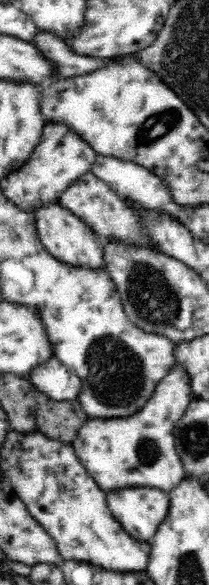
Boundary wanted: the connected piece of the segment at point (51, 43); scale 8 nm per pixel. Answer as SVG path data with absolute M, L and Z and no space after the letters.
M39 28L33 43L45 57L51 59L56 65L58 77L84 76L121 59L121 57L116 59L116 57L78 54L72 50L72 46L69 43L62 40L59 36L50 32L44 32Z

